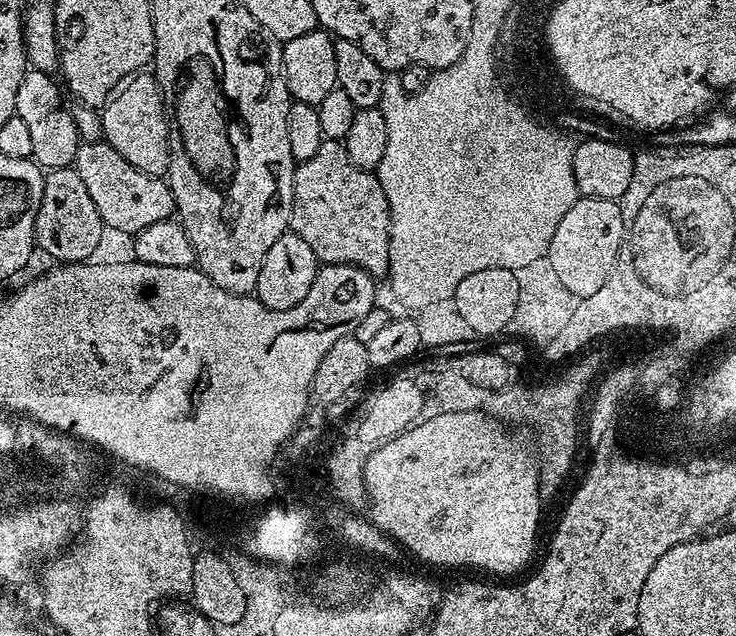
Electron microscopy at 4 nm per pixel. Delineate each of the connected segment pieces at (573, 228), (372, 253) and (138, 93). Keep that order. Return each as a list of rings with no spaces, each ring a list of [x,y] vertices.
[[[586,196],[578,198],[558,228],[549,244],[546,259],[558,276],[558,282],[574,298],[594,294],[608,282],[612,267],[619,258],[620,244],[623,242],[623,218],[620,205],[615,200]]]
[[[323,139],[314,158],[297,163],[290,231],[314,250],[321,265],[350,264],[373,278],[387,277],[389,226],[388,203],[379,175],[354,166],[341,141]]]
[[[137,74],[109,99],[102,109],[103,139],[121,158],[148,176],[163,177],[168,171],[168,118],[155,79]]]

